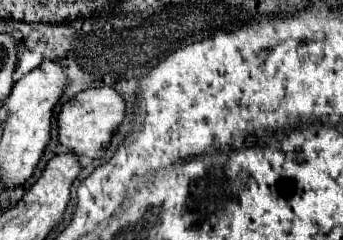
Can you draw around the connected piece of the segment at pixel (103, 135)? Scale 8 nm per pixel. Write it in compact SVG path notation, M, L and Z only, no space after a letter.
M94 88L78 92L70 102L62 104L58 114L58 144L68 148L80 158L100 158L110 144L112 132L124 120L126 104L116 90L110 88Z

